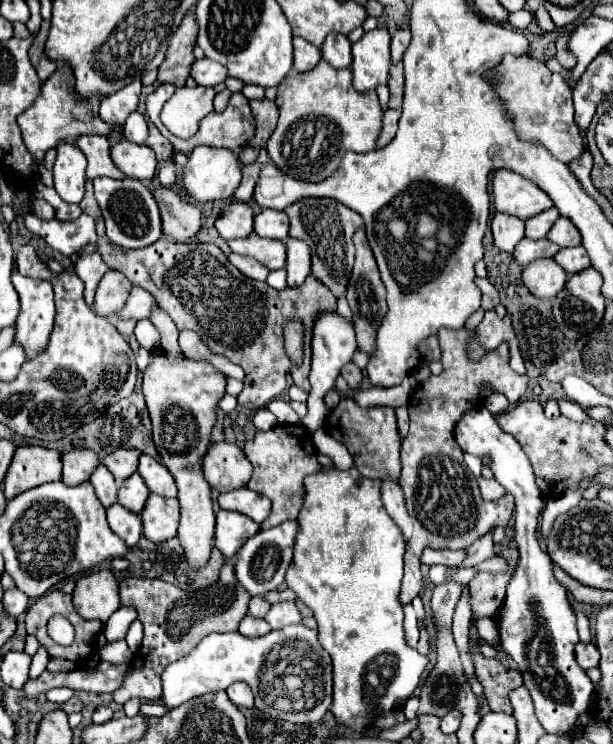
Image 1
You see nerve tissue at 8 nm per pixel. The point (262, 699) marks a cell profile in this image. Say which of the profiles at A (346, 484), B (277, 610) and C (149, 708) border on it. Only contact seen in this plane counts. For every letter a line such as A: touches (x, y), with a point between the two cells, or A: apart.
A: touches (331, 664)
B: touches (287, 625)
C: touches (165, 705)

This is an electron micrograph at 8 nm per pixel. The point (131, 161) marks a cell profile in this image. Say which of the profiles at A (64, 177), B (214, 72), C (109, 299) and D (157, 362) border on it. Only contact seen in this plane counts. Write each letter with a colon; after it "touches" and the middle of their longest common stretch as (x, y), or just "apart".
A: apart
B: apart
C: apart
D: apart

